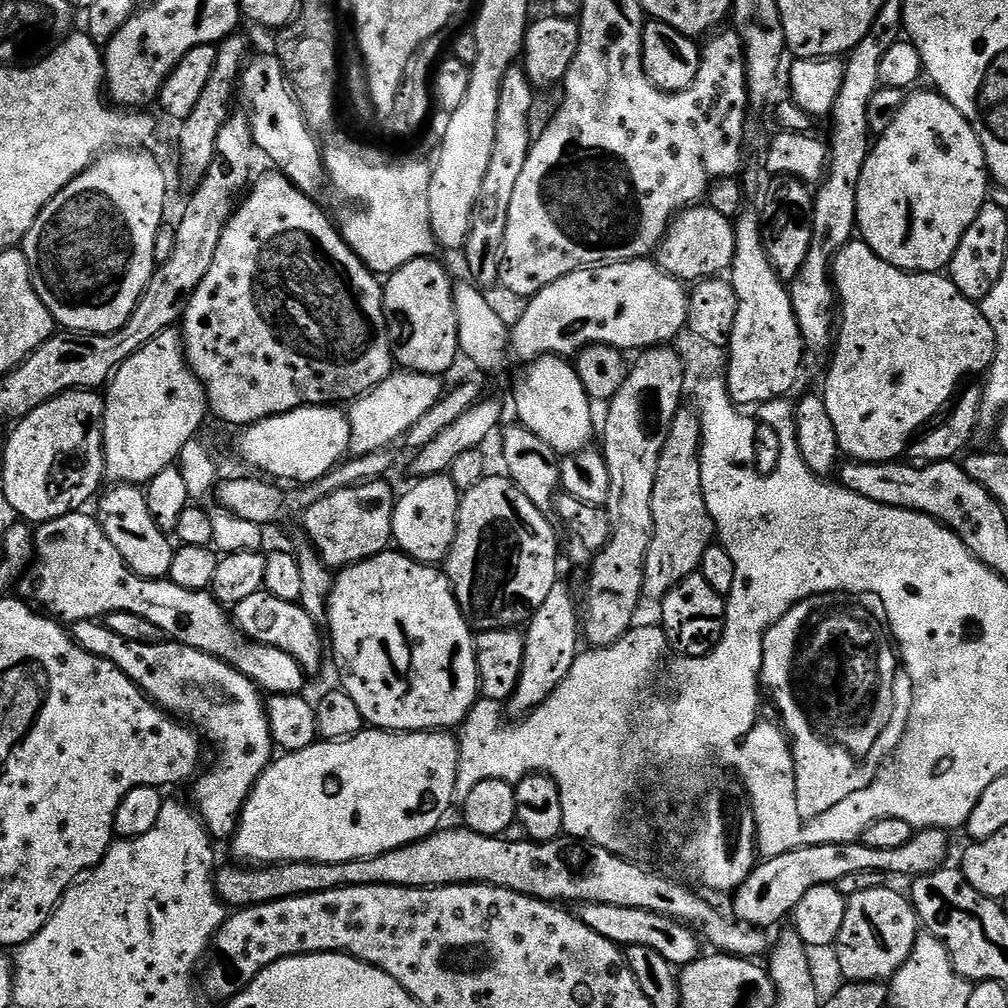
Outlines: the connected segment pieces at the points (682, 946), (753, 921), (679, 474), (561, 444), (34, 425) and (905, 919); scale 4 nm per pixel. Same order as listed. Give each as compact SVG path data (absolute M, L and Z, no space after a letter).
M581 904L578 908L580 920L611 944L623 946L646 946L649 950L658 950L666 962L674 966L683 966L697 959L702 952L702 944L696 933L685 924L654 914L650 910L630 910L630 906L602 906L601 904Z
M922 828L913 831L910 840L894 850L874 850L859 842L815 844L761 859L750 875L737 886L731 897L731 915L751 928L769 930L768 928L774 927L779 920L787 921L798 902L802 902L803 896L814 890L814 886L835 886L842 878L846 878L846 874L862 870L882 872L889 877L915 878L922 874L930 874L947 861L944 859L948 856L948 836L949 833L942 828Z
M681 407L668 427L666 442L658 458L658 474L654 474L654 494L652 495L652 513L654 514L654 530L650 550L644 559L644 591L653 602L659 602L682 578L693 575L702 562L702 554L714 540L714 525L706 498L702 490L702 470L700 469L700 418L691 407Z
M546 355L540 356L525 368L527 369L514 388L517 421L537 434L557 455L585 451L594 436L593 405L581 379L578 378L575 365L565 357Z
M77 390L48 400L13 427L16 429L4 444L4 500L20 515L17 517L21 521L39 526L48 520L81 511L84 503L101 491L100 483L106 480L103 423L104 396L96 390Z
M889 886L862 890L847 897L846 918L834 945L836 964L845 981L871 980L888 982L906 962L922 925L911 899Z

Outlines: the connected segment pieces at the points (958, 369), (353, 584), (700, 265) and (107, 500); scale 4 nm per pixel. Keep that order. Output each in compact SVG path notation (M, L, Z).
M859 238L849 240L838 250L838 254L832 260L830 279L838 297L838 331L835 333L834 347L830 352L832 365L828 368L828 377L824 380L822 395L826 402L826 410L830 410L834 430L838 430L840 451L845 457L861 464L887 464L899 461L903 457L900 455L903 452L905 455L913 437L929 423L927 420L944 403L947 405L957 395L958 389L961 387L960 380L974 375L975 372L987 373L988 369L992 367L992 359L996 356L996 335L990 322L986 322L986 318L981 314L979 303L965 298L958 290L958 286L954 286L954 282L947 275L938 272L903 272L901 268L890 266L890 262L878 258L878 254L874 254L874 250L870 250L870 246Z
M399 550L380 552L371 556L369 560L363 560L352 564L348 568L339 569L335 573L332 582L332 593L328 599L328 614L326 625L332 631L332 646L330 642L330 656L336 659L336 668L340 671L339 687L354 703L358 710L362 710L362 718L365 725L374 728L383 728L385 732L438 732L452 730L463 724L468 717L468 711L474 707L480 696L480 675L478 674L478 662L476 661L476 641L473 629L468 620L462 614L458 606L456 596L452 592L452 584L447 575L439 567L430 564L419 564L411 560Z
M711 206L685 208L668 225L668 231L658 245L655 263L661 270L681 282L711 280L727 273L732 267L736 226L729 217L718 214Z
M112 486L109 489L108 493L105 491L99 497L100 529L106 534L106 538L110 538L110 542L114 542L114 550L122 554L130 571L137 572L148 580L165 579L170 570L174 544L169 533L162 531L158 522L150 518L147 495L136 486Z

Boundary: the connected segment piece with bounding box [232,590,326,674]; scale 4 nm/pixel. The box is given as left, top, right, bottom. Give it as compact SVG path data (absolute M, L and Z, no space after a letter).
M261 590L258 594L252 594L245 601L236 604L232 616L237 628L244 635L259 644L286 651L286 654L290 654L304 666L305 673L312 674L318 671L324 656L326 660L326 646L320 642L317 623L295 601L284 602Z

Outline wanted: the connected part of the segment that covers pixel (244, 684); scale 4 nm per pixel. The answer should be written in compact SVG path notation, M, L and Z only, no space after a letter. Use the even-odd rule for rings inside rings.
M77 620L71 625L70 635L77 644L82 645L88 652L112 660L114 666L122 669L144 691L144 695L156 707L164 709L175 719L191 726L207 743L208 740L212 743L212 748L216 751L216 761L209 768L207 765L195 777L194 783L191 785L191 787L193 786L193 801L191 800L191 803L200 813L200 818L203 820L209 836L217 841L224 839L227 841L236 831L240 812L243 810L245 802L248 801L248 795L252 793L253 786L256 785L260 775L274 760L274 755L272 756L274 745L268 725L266 700L254 681L246 678L238 669L231 668L224 660L206 654L197 648L175 642L139 644L138 642L127 641L126 638L114 634L104 622Z

